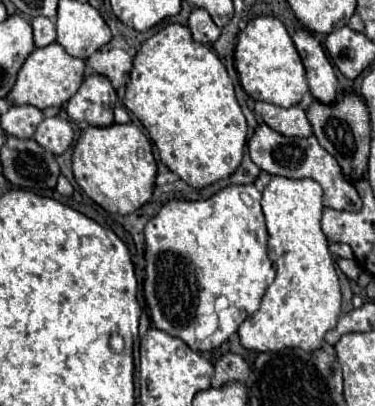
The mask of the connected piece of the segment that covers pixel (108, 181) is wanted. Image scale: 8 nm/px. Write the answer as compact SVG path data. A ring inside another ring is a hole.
M111 124L105 128L99 126L89 126L81 138L75 144L73 150L73 176L75 182L83 188L83 192L95 200L103 210L111 212L111 214L133 214L135 210L139 210L143 204L149 202L153 186L155 186L155 174L157 174L157 164L153 158L153 150L151 144L147 140L147 136L135 126L135 124Z

